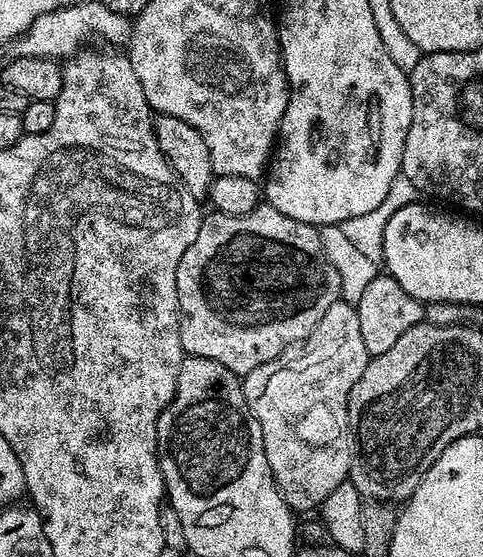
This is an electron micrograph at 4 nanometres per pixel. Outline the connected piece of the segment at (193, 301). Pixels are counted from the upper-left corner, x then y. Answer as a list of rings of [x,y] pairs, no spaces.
[[[267,201],[261,202],[250,213],[241,215],[222,215],[219,213],[208,213],[201,218],[198,237],[194,237],[194,245],[182,253],[182,261],[178,265],[178,309],[180,310],[180,336],[182,337],[182,349],[185,356],[197,355],[206,357],[210,361],[218,361],[218,365],[226,365],[236,375],[241,377],[250,374],[258,365],[266,365],[266,361],[274,361],[287,347],[301,343],[322,321],[326,309],[330,305],[341,302],[340,278],[338,269],[330,265],[330,261],[324,252],[324,246],[320,240],[320,232],[310,223],[294,221],[294,217],[286,217],[286,213],[278,213],[278,209],[271,207]]]

